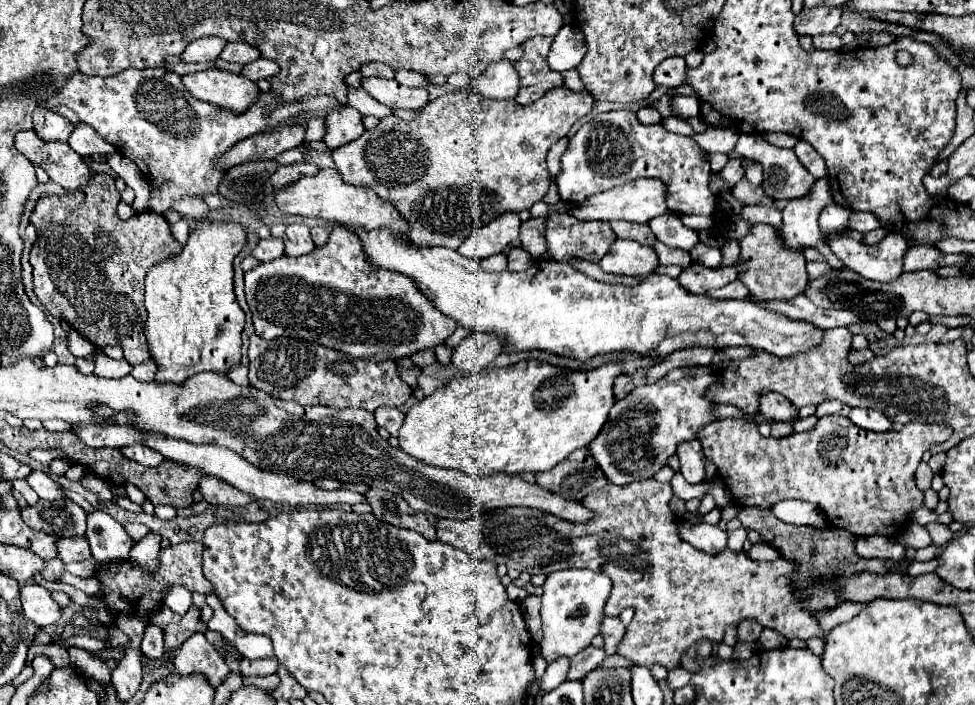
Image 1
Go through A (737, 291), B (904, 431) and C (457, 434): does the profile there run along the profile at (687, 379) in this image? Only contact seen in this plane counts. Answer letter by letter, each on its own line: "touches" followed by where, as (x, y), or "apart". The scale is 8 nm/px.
A: apart
B: touches (703, 425)
C: touches (603, 424)

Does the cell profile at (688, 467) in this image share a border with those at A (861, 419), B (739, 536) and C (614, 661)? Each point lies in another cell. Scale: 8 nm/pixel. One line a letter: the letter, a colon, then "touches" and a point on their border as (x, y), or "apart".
A: apart
B: apart
C: apart

